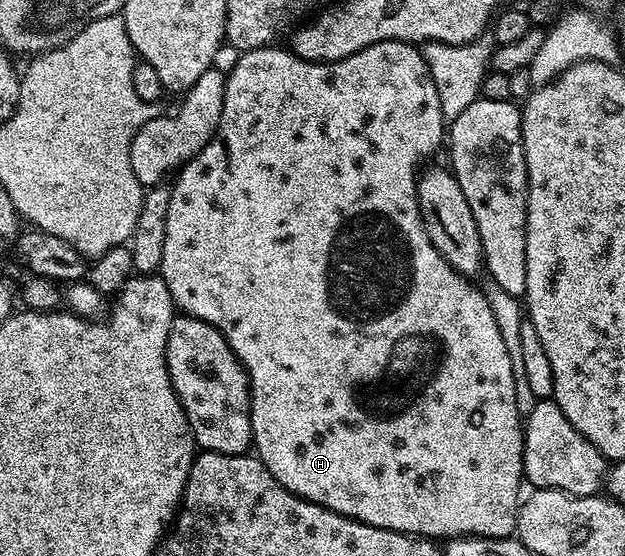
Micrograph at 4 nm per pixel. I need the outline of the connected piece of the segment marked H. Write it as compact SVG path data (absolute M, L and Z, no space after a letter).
M376 42L376 43L375 43L375 44L371 44L371 45L370 45L370 46L368 46L368 47L367 47L367 48L363 48L363 49L362 49L362 50L360 50L360 51L359 51L359 52L355 52L355 53L354 53L354 54L352 54L352 55L351 55L351 56L347 56L347 57L346 57L346 58L344 58L344 59L343 59L343 60L339 60L339 61L338 61L338 62L308 62L308 61L307 61L307 60L303 60L303 59L302 59L302 58L301 58L301 57L300 57L300 56L299 56L299 55L297 55L297 54L294 54L294 53L293 53L293 51L292 51L292 49L289 49L289 48L285 48L285 50L273 50L273 49L277 49L277 48L262 48L262 49L259 49L259 50L246 50L246 51L244 51L244 53L242 53L242 54L241 54L241 55L240 55L240 57L238 57L238 58L241 58L241 59L239 59L239 60L238 60L238 62L237 62L237 63L235 63L235 64L234 64L234 66L233 66L233 71L231 71L231 72L230 72L230 71L228 71L228 74L227 74L227 77L226 77L226 80L225 80L225 95L224 95L224 96L223 96L223 112L222 112L222 113L221 113L221 119L220 119L220 120L219 120L219 124L218 124L218 125L217 125L217 131L216 131L216 132L215 132L215 136L214 136L214 137L213 137L213 139L211 139L211 140L210 140L210 141L209 141L209 142L208 142L208 144L207 144L207 145L205 145L205 147L204 147L204 148L202 148L202 149L201 149L201 150L200 150L200 152L198 152L198 154L196 154L196 156L194 156L194 157L193 157L193 158L192 158L192 159L191 159L191 161L190 161L190 162L186 162L186 163L185 163L185 165L184 165L184 166L182 166L182 167L181 167L181 169L180 169L180 171L179 171L179 173L178 173L178 174L177 174L177 175L176 175L176 178L177 178L177 177L178 177L178 178L177 178L177 183L175 183L175 184L174 184L174 185L173 185L173 184L172 184L172 186L171 186L171 189L170 189L170 204L169 204L169 205L168 205L168 209L167 209L167 218L166 218L166 235L165 235L165 237L164 237L164 239L163 239L163 256L162 256L162 262L161 262L161 267L160 267L160 269L159 269L159 276L160 276L160 277L161 277L161 278L162 278L162 280L164 280L164 281L165 281L165 283L166 283L166 284L167 284L167 292L171 292L171 300L172 300L172 301L173 301L173 305L174 305L174 307L176 307L176 309L177 309L177 310L178 310L178 311L180 311L180 313L183 313L183 314L190 314L190 315L191 315L191 317L193 317L193 318L198 318L198 319L199 319L199 320L203 320L203 321L204 321L204 322L206 322L206 323L207 323L207 324L211 324L211 325L212 325L212 326L213 326L213 327L214 327L214 328L216 328L216 329L217 329L217 331L219 331L219 333L221 333L221 335L223 335L223 337L224 337L224 338L225 338L225 339L226 339L226 340L227 340L227 344L228 344L228 345L229 345L229 346L230 346L230 347L231 347L231 349L233 349L233 351L234 351L234 352L235 352L235 356L236 356L236 357L237 357L237 358L238 358L238 359L239 359L239 361L241 361L241 362L242 362L242 363L243 363L243 365L244 365L244 366L245 366L245 370L246 370L246 371L247 371L247 372L248 372L248 374L249 374L249 415L250 415L250 416L251 416L251 432L252 432L252 433L253 433L253 446L254 446L254 447L255 447L255 454L256 454L256 457L258 457L258 458L260 458L260 460L261 460L261 462L262 462L262 464L264 464L264 466L265 466L265 467L266 467L266 468L267 468L267 469L269 469L269 471L270 471L270 472L271 472L271 476L275 476L275 480L279 480L279 484L283 484L283 488L287 488L287 489L288 489L288 490L290 490L290 491L291 491L291 492L292 492L292 494L294 494L294 495L295 495L295 496L299 496L299 497L300 497L300 498L302 498L302 499L303 499L303 500L307 500L307 501L308 501L308 502L314 502L314 503L315 503L315 504L319 504L319 505L320 505L320 506L322 506L322 507L323 507L323 508L327 508L327 509L328 509L328 510L330 510L330 511L331 511L331 512L335 512L335 513L336 513L336 514L342 514L342 515L343 515L343 517L344 517L344 518L353 518L353 519L354 519L354 520L355 520L355 521L357 521L357 522L362 522L362 523L363 523L363 524L367 524L367 525L368 525L368 526L374 526L374 527L375 527L375 528L383 528L383 529L384 529L384 530L394 530L394 531L395 531L395 532L399 532L399 533L400 533L400 534L407 534L407 535L410 535L410 536L420 536L420 537L422 537L422 538L427 538L427 539L430 539L430 540L438 540L438 539L437 539L437 538L441 538L441 539L440 539L440 540L448 540L448 539L451 539L451 538L468 538L468 537L470 537L470 536L472 536L472 537L475 537L475 538L507 538L507 537L510 537L510 535L512 535L512 534L513 534L513 533L514 533L514 531L516 531L516 529L517 529L517 512L518 512L518 509L519 509L519 499L520 499L520 498L521 498L521 497L522 497L522 494L521 494L521 486L522 486L522 487L523 487L523 475L524 475L524 473L525 473L525 465L524 465L524 464L523 464L523 448L524 448L524 447L525 447L525 432L524 432L524 429L523 429L523 416L522 416L522 415L521 415L521 413L519 413L519 411L518 411L518 410L517 410L517 405L516 405L516 404L515 404L515 376L514 376L514 375L513 375L513 373L512 373L512 372L511 372L511 356L507 356L507 344L503 344L503 336L499 336L499 328L498 328L498 326L496 326L496 324L495 324L495 316L491 316L491 304L487 304L487 300L486 300L486 299L485 299L485 292L484 292L484 289L481 289L481 288L478 288L478 287L477 287L477 290L476 290L476 288L475 288L475 287L473 287L473 286L472 286L472 284L471 284L471 283L469 283L469 282L472 282L472 281L470 281L470 279L469 279L469 278L468 278L468 277L466 277L466 275L463 275L463 274L460 274L460 272L459 272L459 271L458 271L458 270L453 270L453 269L452 269L452 268L451 268L451 264L447 264L447 260L443 260L443 256L439 256L439 252L438 252L438 251L437 251L437 249L436 249L436 248L435 248L435 244L431 244L431 240L430 240L430 239L429 239L429 237L428 237L428 236L427 236L427 232L426 232L426 231L425 231L425 225L424 225L424 224L423 224L423 220L422 220L422 219L421 219L421 213L420 213L420 212L419 212L419 204L418 204L418 203L417 203L417 179L418 179L418 177L419 177L419 167L420 167L420 166L421 166L421 165L422 165L422 163L421 163L421 164L420 164L420 162L421 162L421 161L423 161L423 160L424 160L424 158L429 158L429 157L431 157L431 156L432 156L432 154L433 154L433 153L435 153L435 152L436 152L436 150L437 150L437 149L439 149L439 148L440 148L440 146L441 146L441 149L442 149L442 146L443 146L443 139L444 139L444 138L445 138L445 137L446 137L446 134L447 134L447 119L445 119L445 117L444 117L444 116L443 116L443 112L442 112L442 111L441 111L441 109L440 109L440 108L439 108L439 92L435 92L435 80L431 80L431 76L430 76L430 75L429 75L429 69L428 69L428 68L427 68L427 64L426 64L426 63L425 63L425 55L424 55L424 53L422 53L422 51L421 51L421 50L420 50L420 49L418 49L418 47L417 47L417 46L416 46L416 45L413 45L413 44L410 44L410 43L408 43L408 42Z

